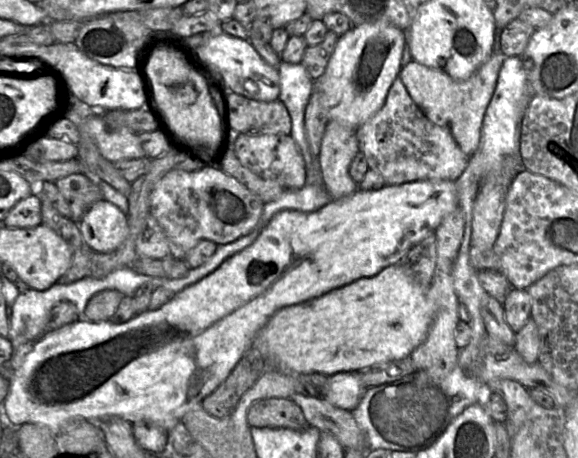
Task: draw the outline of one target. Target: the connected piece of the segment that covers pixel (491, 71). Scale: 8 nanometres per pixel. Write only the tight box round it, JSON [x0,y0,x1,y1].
[399,50,505,157]

